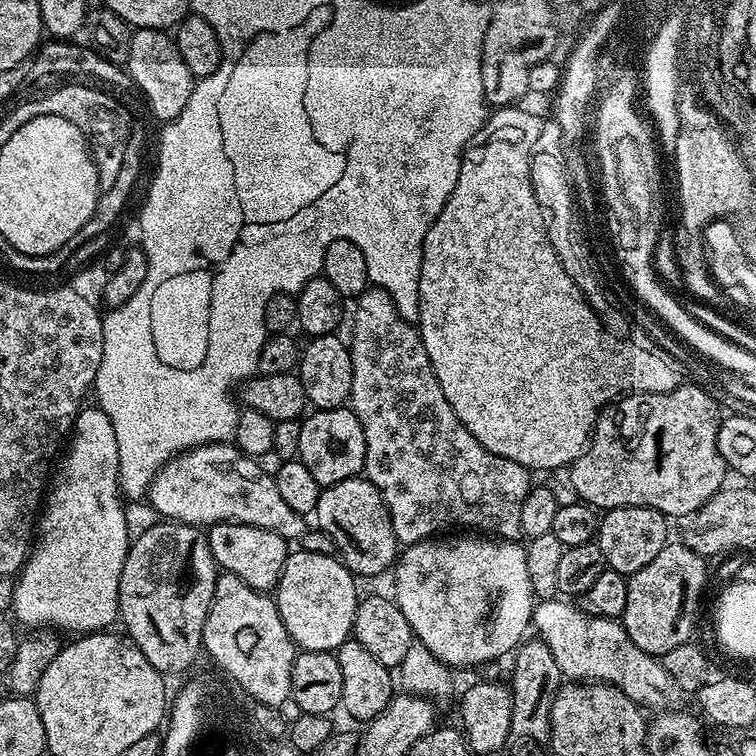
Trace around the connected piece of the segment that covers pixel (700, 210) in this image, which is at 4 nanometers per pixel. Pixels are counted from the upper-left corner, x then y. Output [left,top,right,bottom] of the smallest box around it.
[673,87,754,308]

